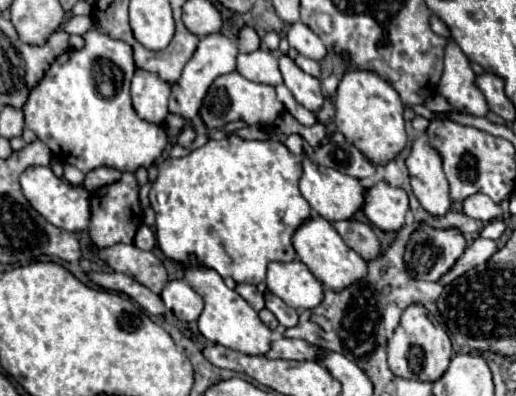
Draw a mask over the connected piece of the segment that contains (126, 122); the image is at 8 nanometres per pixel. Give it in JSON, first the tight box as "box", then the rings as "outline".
{"box":[23,22,167,172],"outline":[[[93,22],[93,28],[83,34],[85,46],[81,50],[67,50],[57,56],[51,68],[45,72],[43,80],[31,88],[29,98],[23,106],[25,126],[37,134],[41,142],[49,146],[53,158],[59,162],[69,162],[81,172],[89,172],[99,166],[113,166],[121,172],[135,172],[139,166],[149,168],[165,150],[167,134],[161,124],[147,122],[139,118],[131,106],[131,78],[135,72],[133,50],[125,40],[115,40],[101,32]]]}

